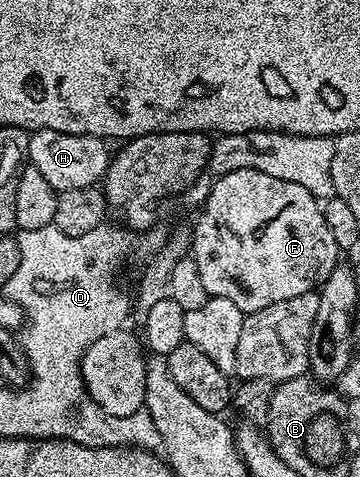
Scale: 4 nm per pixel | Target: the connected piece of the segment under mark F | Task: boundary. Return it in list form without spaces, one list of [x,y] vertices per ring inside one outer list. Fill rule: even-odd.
[[[242,169],[234,170],[231,173],[219,175],[211,183],[210,193],[206,203],[201,205],[198,216],[198,225],[192,229],[192,255],[196,266],[200,266],[200,279],[204,282],[204,290],[216,298],[228,298],[228,302],[233,302],[240,306],[244,314],[264,310],[264,306],[272,306],[272,302],[284,302],[284,298],[296,298],[300,294],[308,294],[322,287],[322,284],[332,274],[332,270],[339,267],[340,249],[336,246],[336,238],[332,238],[332,230],[328,230],[328,222],[324,222],[322,204],[319,197],[314,196],[304,186],[296,186],[296,182],[284,182],[284,178],[274,178],[273,176],[261,173],[260,170]]]

